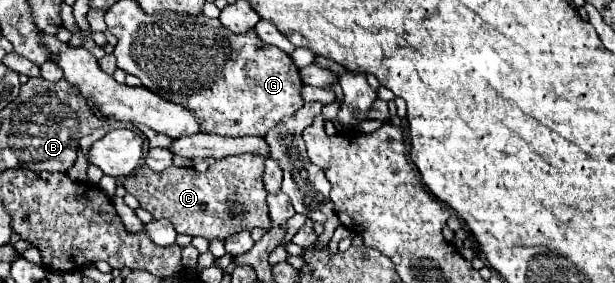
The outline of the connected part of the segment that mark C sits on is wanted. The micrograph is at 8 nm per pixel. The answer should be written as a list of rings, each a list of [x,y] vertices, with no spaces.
[[[254,154],[226,156],[216,160],[204,174],[194,168],[170,166],[164,172],[152,172],[148,166],[138,166],[134,174],[124,180],[124,188],[140,200],[156,220],[170,220],[178,234],[202,236],[206,240],[226,240],[238,232],[254,228],[270,228],[266,190],[262,188],[264,158]]]

